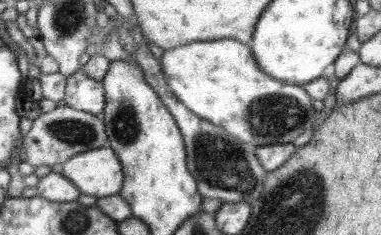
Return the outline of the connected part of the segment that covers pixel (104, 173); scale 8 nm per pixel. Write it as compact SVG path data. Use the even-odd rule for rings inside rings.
M94 148L56 164L52 170L65 175L81 194L101 198L120 193L124 186L124 168L120 157L111 148Z

